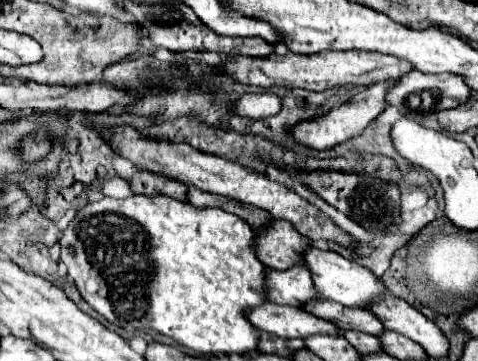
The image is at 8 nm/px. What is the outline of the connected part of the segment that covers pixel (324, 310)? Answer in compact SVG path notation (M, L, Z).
M321 298L317 302L309 300L307 304L303 304L303 310L335 324L341 330L359 330L359 332L373 334L373 336L383 332L383 324L369 310L363 310L363 308L349 308L339 302Z

